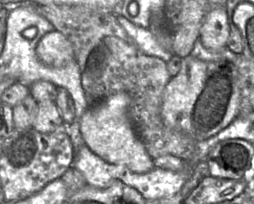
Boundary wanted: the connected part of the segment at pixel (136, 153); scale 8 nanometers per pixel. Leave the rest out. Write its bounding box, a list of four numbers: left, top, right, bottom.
[79,91,155,174]

